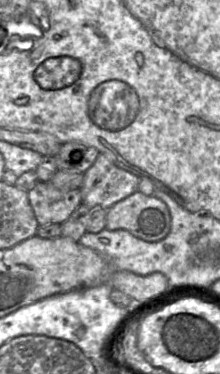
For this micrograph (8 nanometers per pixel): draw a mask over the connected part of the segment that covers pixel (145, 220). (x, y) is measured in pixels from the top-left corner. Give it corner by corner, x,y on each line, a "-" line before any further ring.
137,191
107,209
105,228
126,230
144,241
157,242
169,233
171,217
164,202

